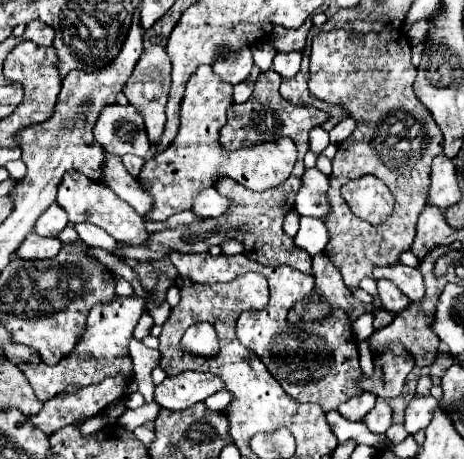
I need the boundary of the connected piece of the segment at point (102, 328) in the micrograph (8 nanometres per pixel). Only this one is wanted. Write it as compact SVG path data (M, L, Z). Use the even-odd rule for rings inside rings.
M117 297L113 303L105 305L95 305L93 311L87 317L87 327L85 333L81 335L79 343L71 351L71 355L63 357L57 365L45 365L45 363L19 363L21 371L29 379L31 387L35 389L37 397L41 401L47 401L55 397L57 393L65 391L67 385L77 385L77 387L87 387L93 383L101 383L105 377L115 377L115 375L125 375L127 379L133 377L133 363L129 357L129 341L133 335L133 329L145 311L145 303L141 297Z

